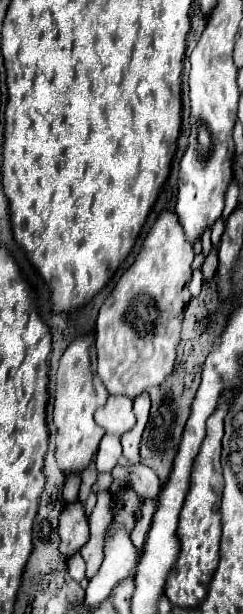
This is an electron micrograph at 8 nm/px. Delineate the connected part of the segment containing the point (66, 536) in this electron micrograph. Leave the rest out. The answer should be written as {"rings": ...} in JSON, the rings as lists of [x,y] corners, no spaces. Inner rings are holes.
{"rings":[[[80,502],[68,504],[60,516],[60,552],[70,558],[74,552],[80,552],[80,548],[88,542],[88,520],[84,514],[84,506]]]}

